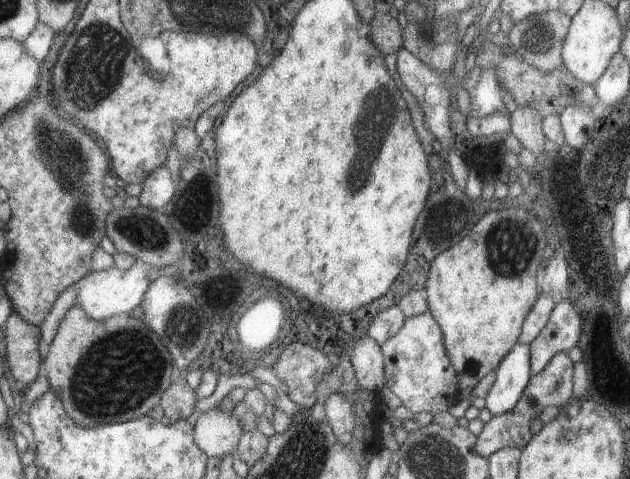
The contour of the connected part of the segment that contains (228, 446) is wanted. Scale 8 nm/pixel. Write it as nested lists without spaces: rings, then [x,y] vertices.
[[[218,406],[200,412],[193,425],[194,443],[208,458],[234,456],[242,433],[241,423],[232,410],[221,412]]]

